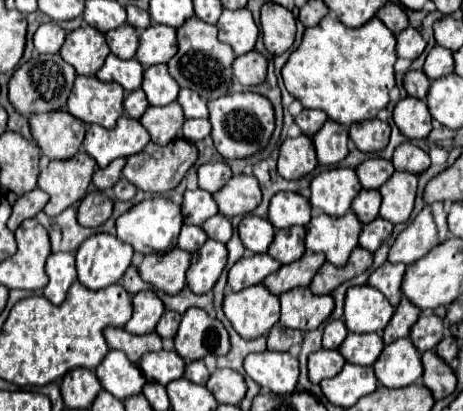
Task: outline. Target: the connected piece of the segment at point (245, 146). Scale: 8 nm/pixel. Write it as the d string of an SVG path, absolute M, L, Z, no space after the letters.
M254 92L226 94L208 102L212 140L224 158L248 158L262 150L274 132L274 110L268 98Z

